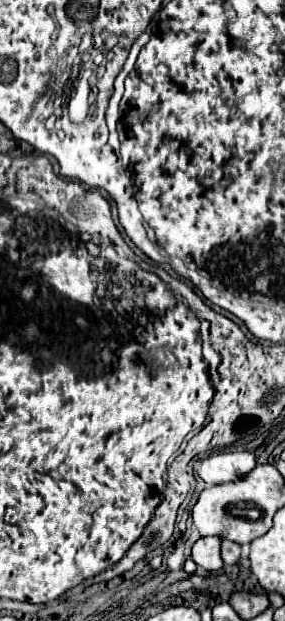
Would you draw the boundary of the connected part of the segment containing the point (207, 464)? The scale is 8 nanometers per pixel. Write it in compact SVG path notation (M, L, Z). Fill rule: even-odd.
M228 451L212 453L198 463L198 475L208 485L228 483L244 477L256 467L256 457L250 451Z

